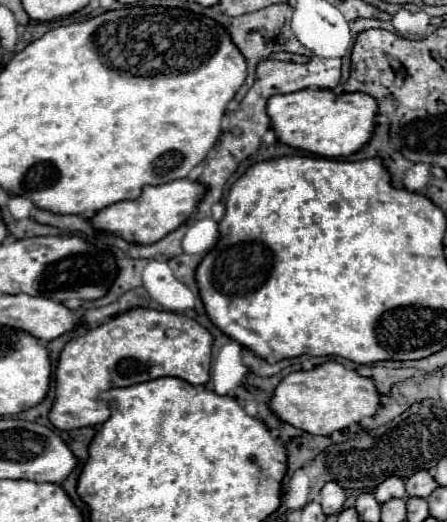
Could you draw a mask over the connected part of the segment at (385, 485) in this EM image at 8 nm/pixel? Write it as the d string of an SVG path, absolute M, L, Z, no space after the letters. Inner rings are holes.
M396 476L386 478L386 480L374 490L374 498L376 498L380 504L384 504L384 502L388 502L388 500L392 500L392 498L404 498L404 496L406 496L406 492L404 492L404 482L402 482L400 478L396 478Z

